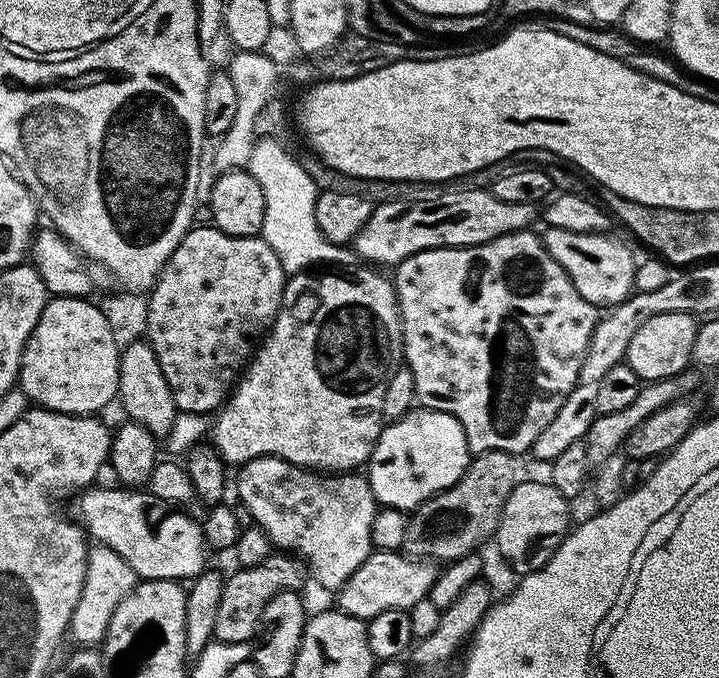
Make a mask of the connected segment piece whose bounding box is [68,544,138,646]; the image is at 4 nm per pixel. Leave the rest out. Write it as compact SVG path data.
M94 544L89 547L82 594L79 595L74 614L71 615L68 631L69 635L78 642L77 645L96 646L103 641L114 610L137 583L136 572L116 551L110 550L104 544Z

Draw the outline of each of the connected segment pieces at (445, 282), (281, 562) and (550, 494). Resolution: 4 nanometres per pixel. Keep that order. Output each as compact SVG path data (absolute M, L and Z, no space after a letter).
M532 230L508 232L504 236L473 248L422 250L413 256L407 256L401 264L395 265L394 272L396 272L396 276L394 275L396 305L400 307L400 329L404 339L403 363L414 374L414 390L419 407L430 412L445 412L458 418L458 422L464 427L469 453L527 453L538 436L546 430L551 420L558 414L559 408L567 400L567 395L576 386L579 368L583 364L588 343L598 321L597 305L586 302L586 298L578 294L566 270L562 270L562 266L558 266L558 262L550 258L550 254L544 249L543 239L537 233L535 236Z
M273 554L258 566L237 567L235 571L224 582L222 602L218 602L218 615L214 621L214 637L227 644L248 644L257 633L266 604L280 592L302 589L306 572L301 561L288 554Z
M521 479L514 486L510 498L506 498L506 506L500 515L496 527L494 545L500 556L516 571L516 574L537 572L548 564L548 559L558 550L570 531L568 524L569 500L550 482L544 484L540 480Z

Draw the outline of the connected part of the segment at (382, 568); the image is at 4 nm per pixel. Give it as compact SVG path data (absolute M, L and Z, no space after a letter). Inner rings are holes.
M374 550L366 558L366 562L362 562L362 566L358 566L358 570L354 570L354 574L350 574L350 578L338 590L339 611L367 622L382 614L382 610L410 609L414 602L422 602L427 597L430 586L436 581L437 571L435 563L423 558L413 558L400 550Z

